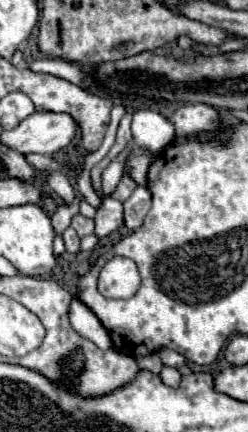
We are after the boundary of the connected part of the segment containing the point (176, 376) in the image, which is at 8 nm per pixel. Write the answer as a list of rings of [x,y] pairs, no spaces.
[[[162,367],[160,379],[162,379],[162,383],[168,385],[168,387],[178,387],[178,385],[180,385],[180,373],[178,373],[178,369],[174,369],[174,367]]]

